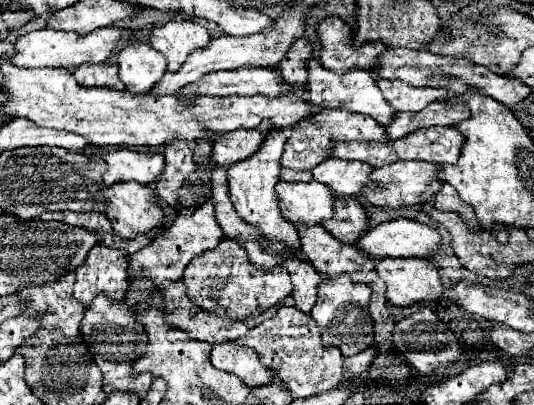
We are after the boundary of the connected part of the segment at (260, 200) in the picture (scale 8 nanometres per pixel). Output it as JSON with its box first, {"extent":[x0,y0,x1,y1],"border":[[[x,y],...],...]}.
{"extent":[229,130,301,250],"border":[[[273,130],[269,132],[269,140],[261,146],[261,152],[255,152],[249,160],[241,164],[233,164],[229,168],[229,194],[235,212],[241,216],[251,226],[257,226],[261,230],[261,236],[265,236],[271,242],[285,242],[291,250],[297,250],[301,246],[297,228],[283,218],[281,210],[277,208],[277,196],[275,196],[275,184],[279,182],[279,170],[281,170],[281,154],[283,154],[283,144],[287,140],[285,130]]]}

